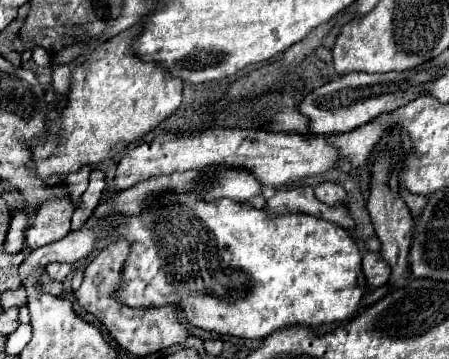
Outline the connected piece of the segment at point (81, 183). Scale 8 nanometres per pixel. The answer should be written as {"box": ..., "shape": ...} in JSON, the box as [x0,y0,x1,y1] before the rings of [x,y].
{"box":[64,166,90,206],"shape":[[[82,166],[78,172],[72,172],[64,178],[65,184],[70,188],[70,200],[78,206],[80,202],[80,196],[84,194],[84,190],[88,188],[88,176],[90,176],[90,170],[88,166]]]}

